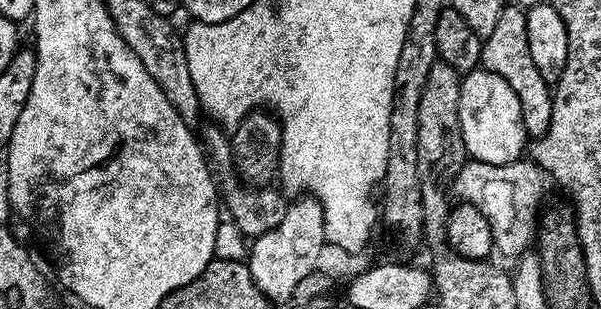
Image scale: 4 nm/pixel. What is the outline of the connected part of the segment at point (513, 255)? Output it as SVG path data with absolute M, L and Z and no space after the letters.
M469 159L455 176L451 191L459 197L458 200L477 207L485 215L485 219L489 220L490 231L493 232L496 254L513 261L524 256L530 250L530 245L532 248L534 244L543 180L545 177L542 170L527 159L503 165Z

